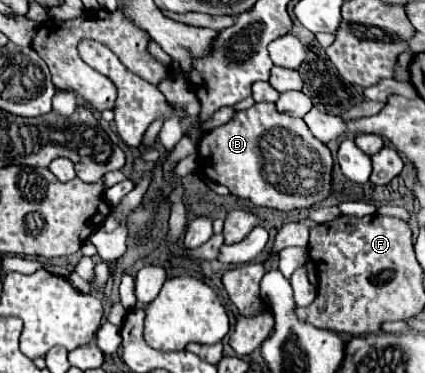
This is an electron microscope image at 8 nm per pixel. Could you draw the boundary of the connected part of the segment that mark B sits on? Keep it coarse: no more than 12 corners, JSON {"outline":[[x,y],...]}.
{"outline":[[256,103],[204,133],[200,169],[280,211],[332,195],[330,149]]}

